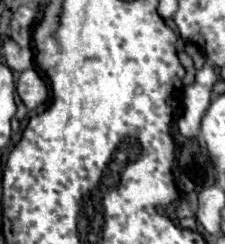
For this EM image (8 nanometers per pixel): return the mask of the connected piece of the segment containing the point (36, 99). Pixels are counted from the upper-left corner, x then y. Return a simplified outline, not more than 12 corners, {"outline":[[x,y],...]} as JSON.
{"outline":[[36,69],[20,73],[16,91],[28,109],[48,97]]}

